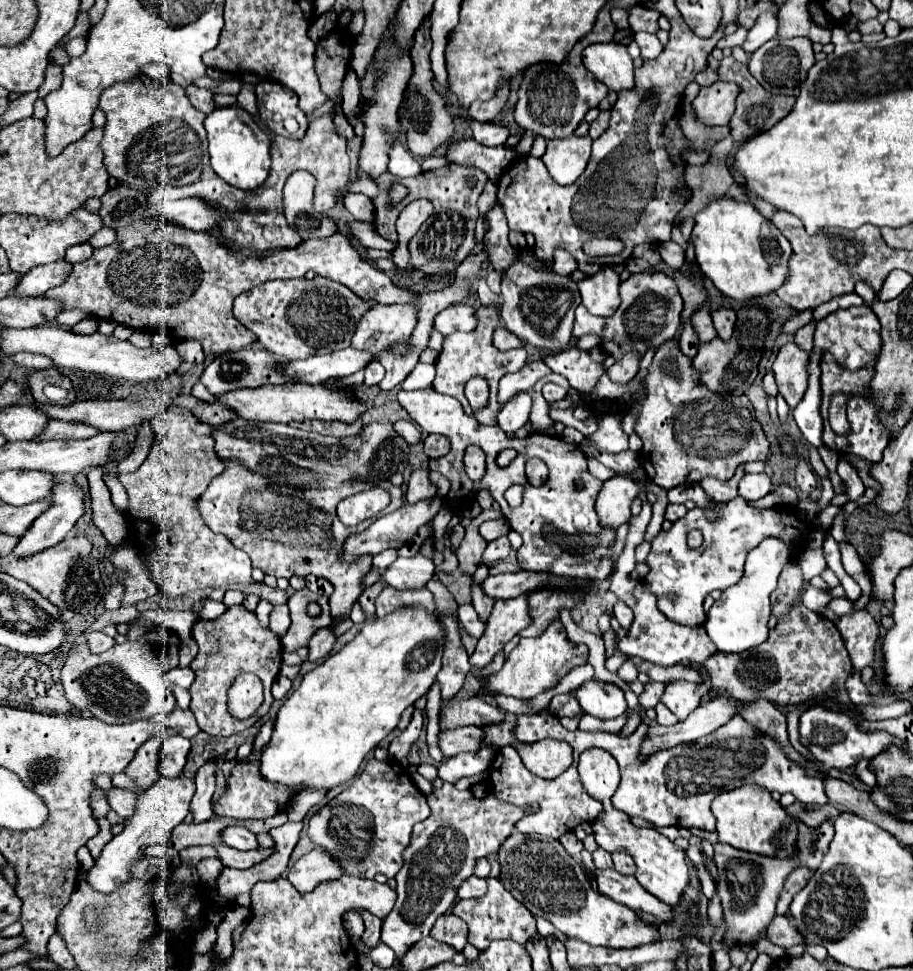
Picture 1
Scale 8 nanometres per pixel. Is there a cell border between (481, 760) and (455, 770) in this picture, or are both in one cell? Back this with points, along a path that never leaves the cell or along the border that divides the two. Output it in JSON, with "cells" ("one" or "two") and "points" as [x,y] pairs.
{"cells":"one","points":[[458,770]]}

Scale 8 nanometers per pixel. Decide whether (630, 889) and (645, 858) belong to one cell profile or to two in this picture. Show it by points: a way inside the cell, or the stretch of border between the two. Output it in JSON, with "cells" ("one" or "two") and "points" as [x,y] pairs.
{"cells":"two","points":[[634,876],[636,876],[638,883],[648,893],[657,897],[666,905],[673,907]]}

